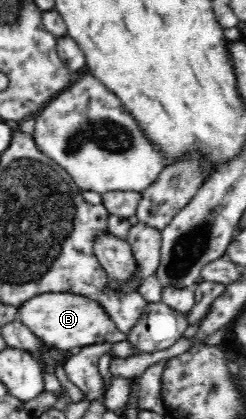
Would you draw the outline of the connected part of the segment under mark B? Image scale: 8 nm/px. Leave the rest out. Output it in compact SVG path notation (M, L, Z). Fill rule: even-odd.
M48 292L36 295L16 308L16 317L44 344L63 351L73 352L86 345L107 340L109 343L126 340L126 334L116 328L116 324L100 302L83 295L66 292Z

